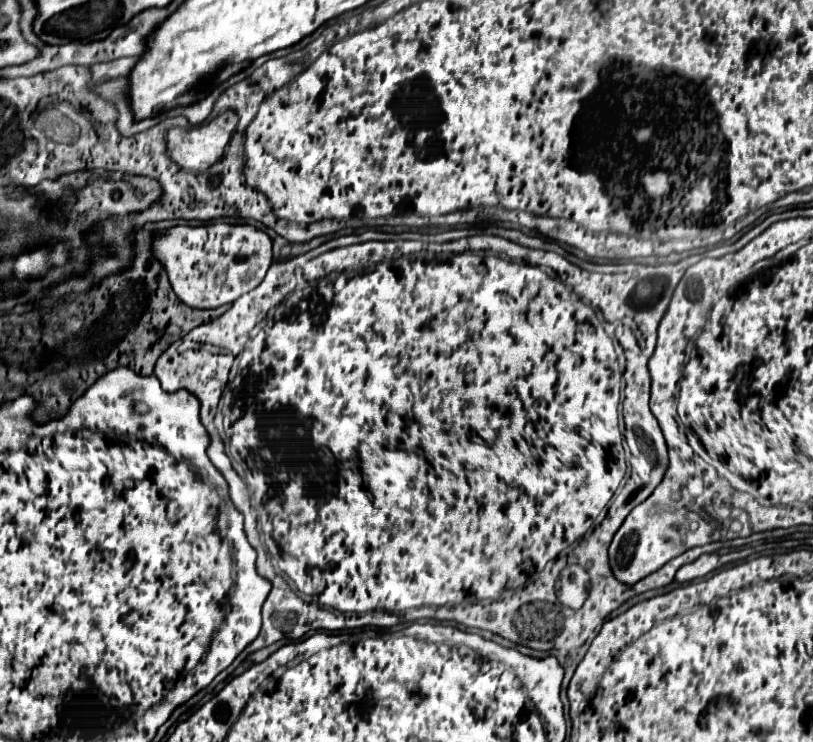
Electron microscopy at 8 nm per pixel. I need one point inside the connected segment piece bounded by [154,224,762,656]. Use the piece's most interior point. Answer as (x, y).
(446, 415)

